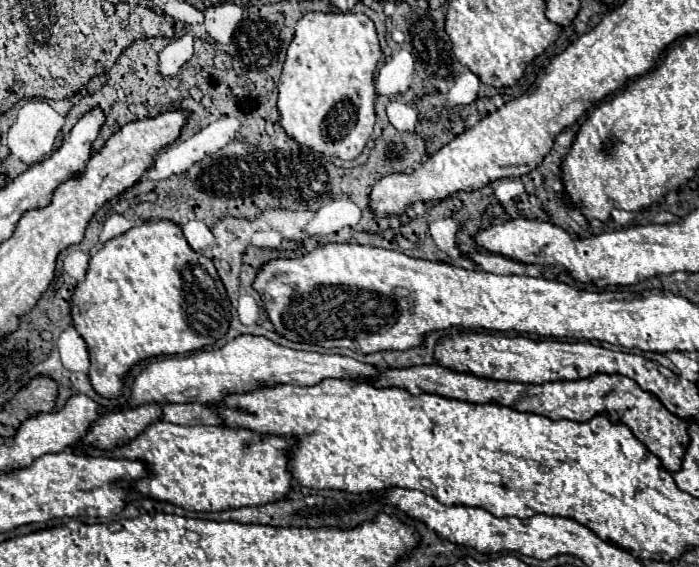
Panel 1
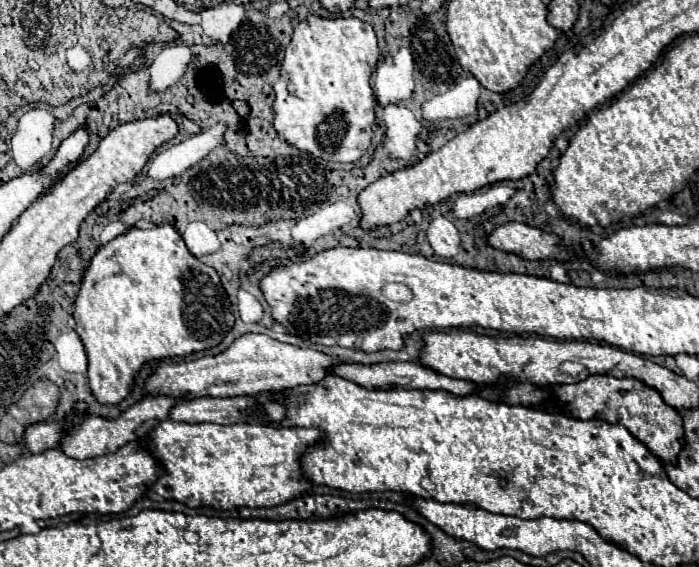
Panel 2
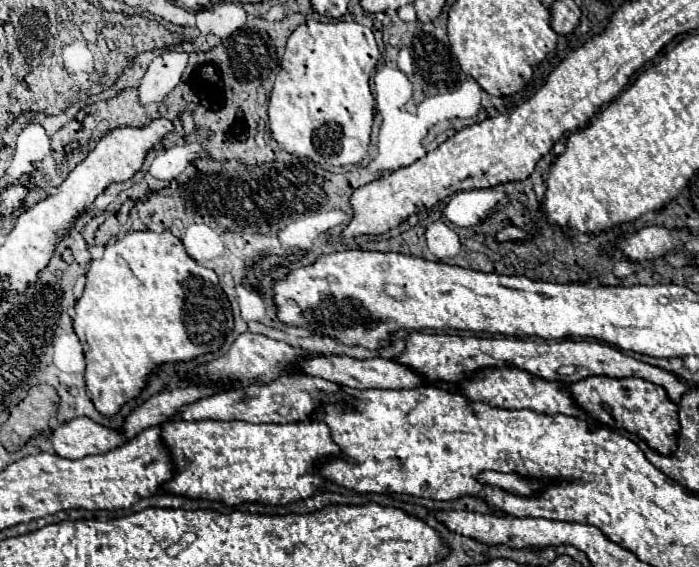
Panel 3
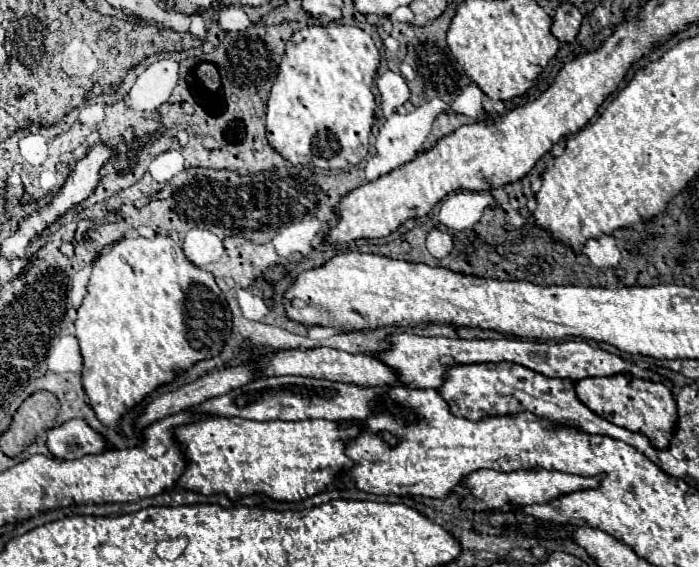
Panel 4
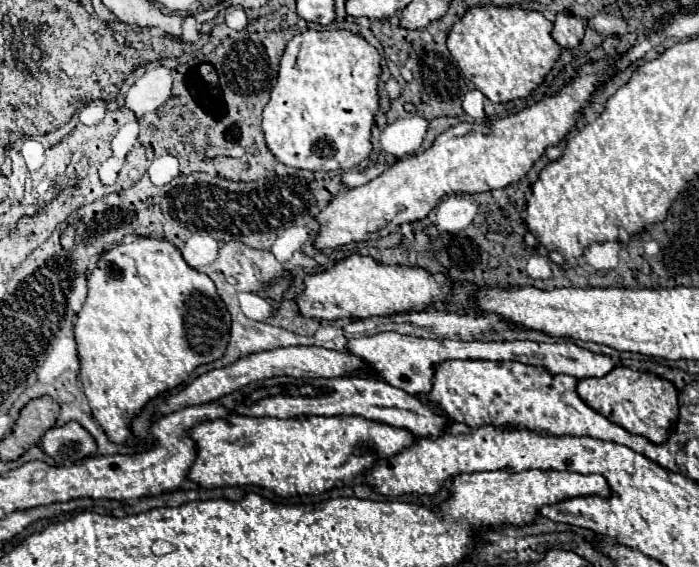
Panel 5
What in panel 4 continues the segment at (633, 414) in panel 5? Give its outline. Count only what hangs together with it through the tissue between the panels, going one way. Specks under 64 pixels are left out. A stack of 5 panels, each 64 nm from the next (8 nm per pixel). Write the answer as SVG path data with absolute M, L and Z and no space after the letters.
M626 374L606 378L584 378L576 382L576 396L584 406L588 406L594 414L602 416L604 420L622 426L630 432L644 434L654 448L662 450L670 446L670 440L676 432L678 414L674 394L666 384L656 384L652 380L634 378Z

